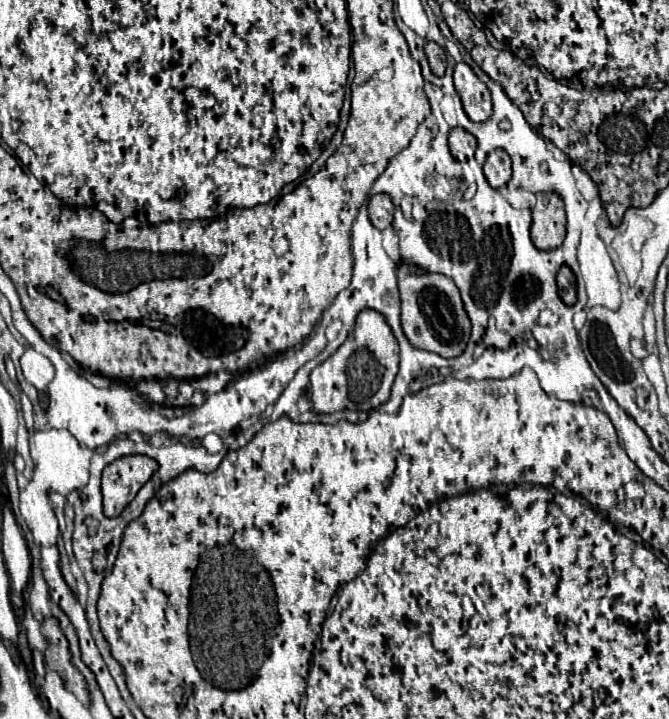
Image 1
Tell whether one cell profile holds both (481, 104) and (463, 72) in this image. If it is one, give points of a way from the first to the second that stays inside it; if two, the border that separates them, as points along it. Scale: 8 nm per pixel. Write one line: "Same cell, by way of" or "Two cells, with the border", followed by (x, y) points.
Same cell, by way of (470, 79)

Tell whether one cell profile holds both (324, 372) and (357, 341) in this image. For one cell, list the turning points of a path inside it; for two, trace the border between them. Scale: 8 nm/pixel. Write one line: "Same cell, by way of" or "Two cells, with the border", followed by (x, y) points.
Same cell, by way of (335, 372), (352, 345)

